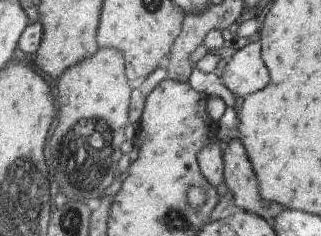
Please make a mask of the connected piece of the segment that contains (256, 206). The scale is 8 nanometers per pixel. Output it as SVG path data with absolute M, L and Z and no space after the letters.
M235 139L223 145L225 183L232 194L232 204L275 220L284 211L283 205L267 200L260 193L260 182L243 142Z

